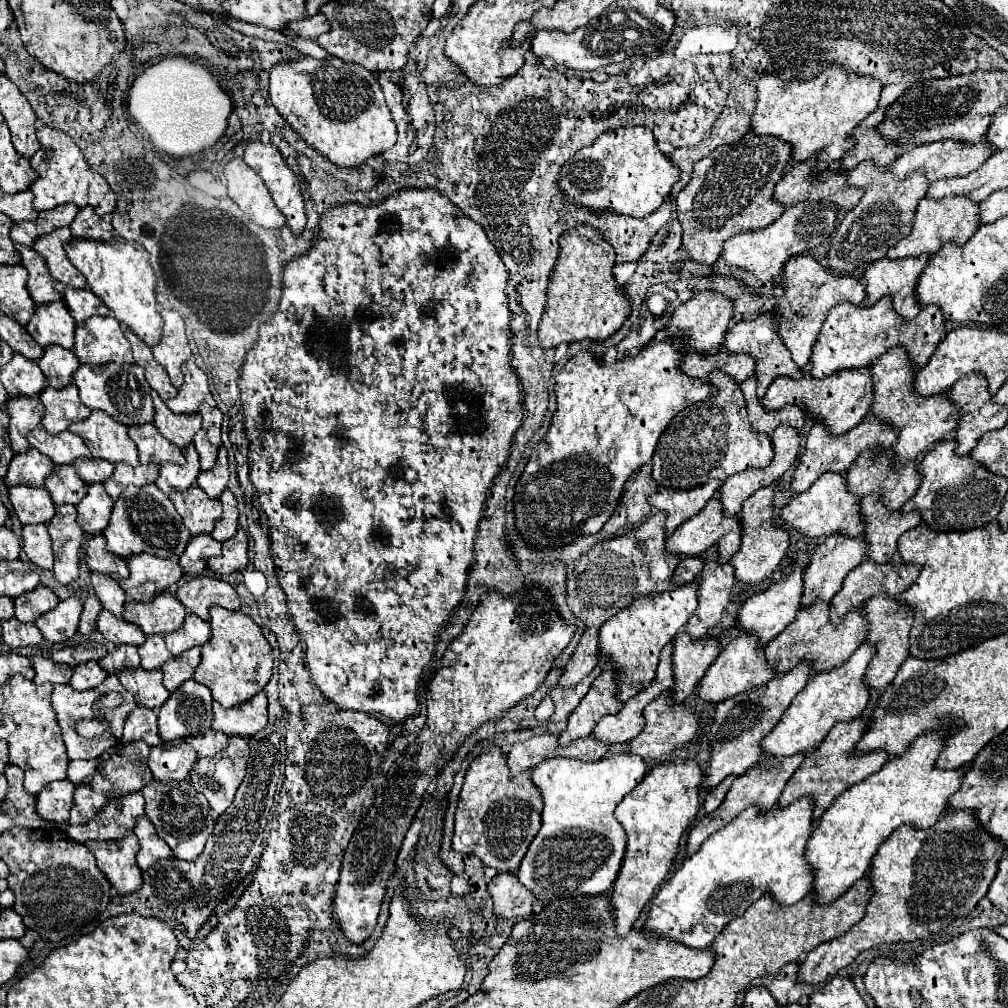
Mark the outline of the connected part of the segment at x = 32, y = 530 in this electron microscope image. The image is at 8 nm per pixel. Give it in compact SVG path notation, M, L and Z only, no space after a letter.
M23 525L23 551L39 569L53 567L53 551L47 525Z

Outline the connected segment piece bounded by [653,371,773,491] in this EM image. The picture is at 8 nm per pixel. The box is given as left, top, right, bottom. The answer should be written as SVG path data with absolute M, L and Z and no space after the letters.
M713 371L709 385L717 389L711 399L695 403L695 407L679 413L659 437L653 453L653 479L663 489L693 489L709 479L721 479L741 473L745 469L763 469L773 459L771 439L767 435L753 435L741 399L741 389L729 375Z

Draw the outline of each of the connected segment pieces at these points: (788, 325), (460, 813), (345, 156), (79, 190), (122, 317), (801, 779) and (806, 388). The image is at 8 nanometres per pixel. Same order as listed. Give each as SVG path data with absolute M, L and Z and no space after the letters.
M793 255L785 265L781 289L783 295L777 297L777 305L773 307L773 315L777 319L777 333L789 349L795 365L803 369L809 363L813 345L819 339L829 309L843 301L849 301L853 305L859 305L863 301L861 277L857 279L851 275L833 275L827 263L818 263L811 255Z
M491 745L467 769L455 811L455 833L451 847L461 853L477 855L483 865L493 867L499 873L515 871L533 835L537 835L537 827L541 827L541 795L537 795L537 789L529 779L529 771L511 779L505 753L497 745Z
M305 57L305 59L299 59L297 63L277 65L271 71L269 99L277 107L279 115L291 125L291 129L297 135L301 135L301 139L305 139L309 147L313 147L317 153L327 157L337 167L357 169L369 157L381 155L383 151L391 149L397 143L397 129L385 105L383 91L375 75L357 63L345 63L337 57L325 59L325 61Z
M51 127L37 129L37 139L41 147L31 157L31 167L39 175L31 185L37 211L47 211L69 201L75 203L79 209L91 205L97 211L97 215L107 215L115 211L117 207L115 193L107 185L107 181L89 167L89 163L83 157L83 151L73 143L73 139L69 139L65 133L51 129Z
M113 237L109 241L71 239L67 243L67 257L87 277L89 289L103 299L103 303L111 309L113 317L119 319L119 323L129 327L149 347L155 347L161 341L163 317L159 315L155 301L157 277L149 263L149 253L143 245L119 237Z
M853 719L849 723L837 723L829 735L823 739L823 743L817 747L817 751L805 755L803 763L799 765L799 769L795 771L795 775L787 781L787 787L783 789L781 797L779 797L779 807L789 807L791 803L795 803L801 797L813 799L813 819L819 819L825 809L851 785L855 785L857 781L863 781L865 777L869 777L871 773L879 771L879 767L889 759L885 753L869 753L869 755L861 755L861 757L849 757L849 753L853 751L855 743L861 739L861 733L865 733L867 723L861 719Z
M865 367L865 371L845 371L845 375L829 375L829 379L775 379L761 403L765 411L781 411L787 405L797 405L809 413L815 423L827 427L831 435L843 435L861 423L861 419L869 413L869 399L873 399L873 395L869 383L869 367Z

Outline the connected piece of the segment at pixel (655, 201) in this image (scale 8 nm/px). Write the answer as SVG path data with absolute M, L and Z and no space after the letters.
M621 125L621 127L601 133L593 141L593 145L577 151L577 155L573 155L573 159L569 163L565 163L565 167L561 167L557 187L561 189L565 201L569 201L571 205L585 207L591 213L601 215L601 213L613 211L613 213L627 215L627 217L647 217L665 201L665 197L671 193L671 187L675 181L679 181L679 171L655 147L653 133L641 125Z

